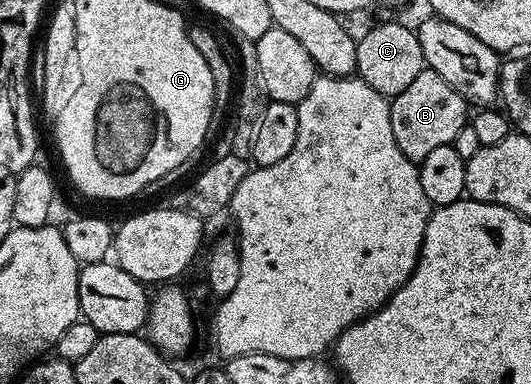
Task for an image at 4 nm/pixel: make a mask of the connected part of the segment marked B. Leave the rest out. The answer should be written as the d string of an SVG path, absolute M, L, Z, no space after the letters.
M427 67L411 81L406 91L391 98L388 110L394 143L398 143L406 159L417 163L426 159L426 155L430 155L430 151L435 151L437 147L450 145L458 131L462 131L462 127L470 121L469 102L465 101L461 93L454 91L454 87L450 87L442 75Z

